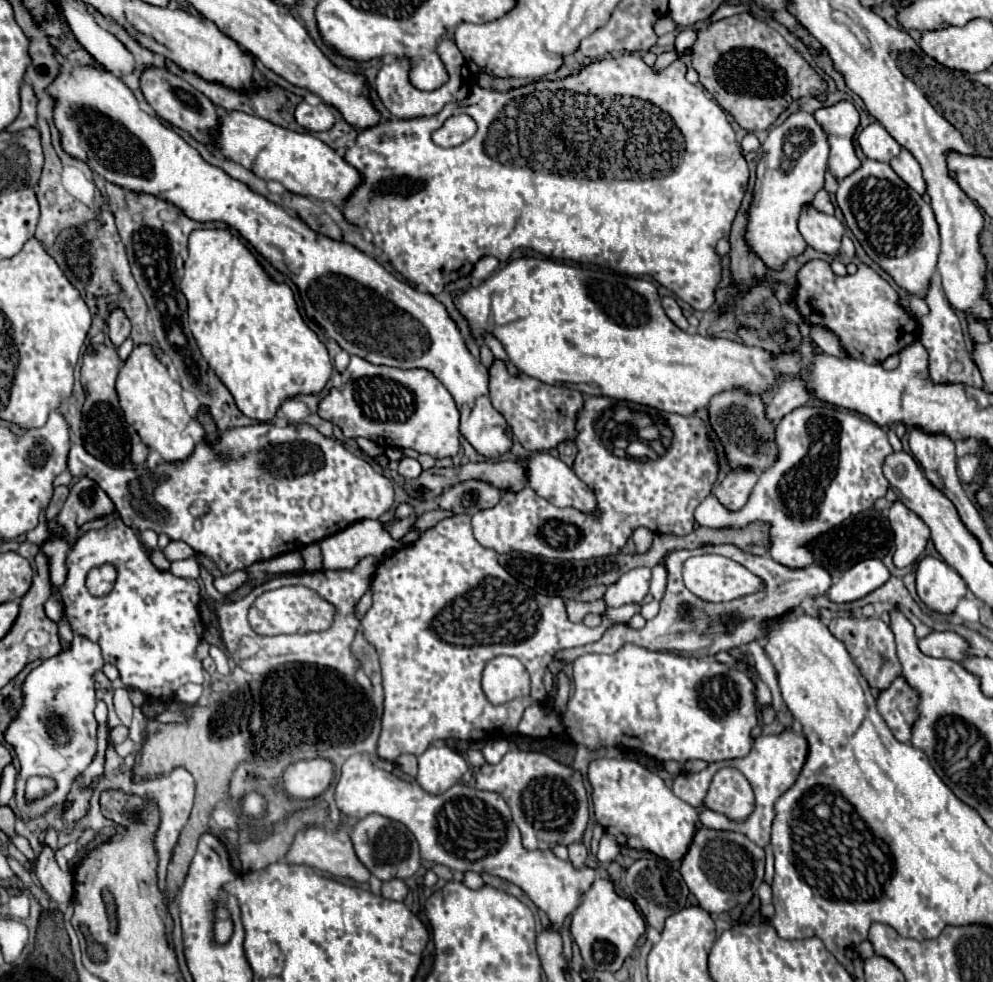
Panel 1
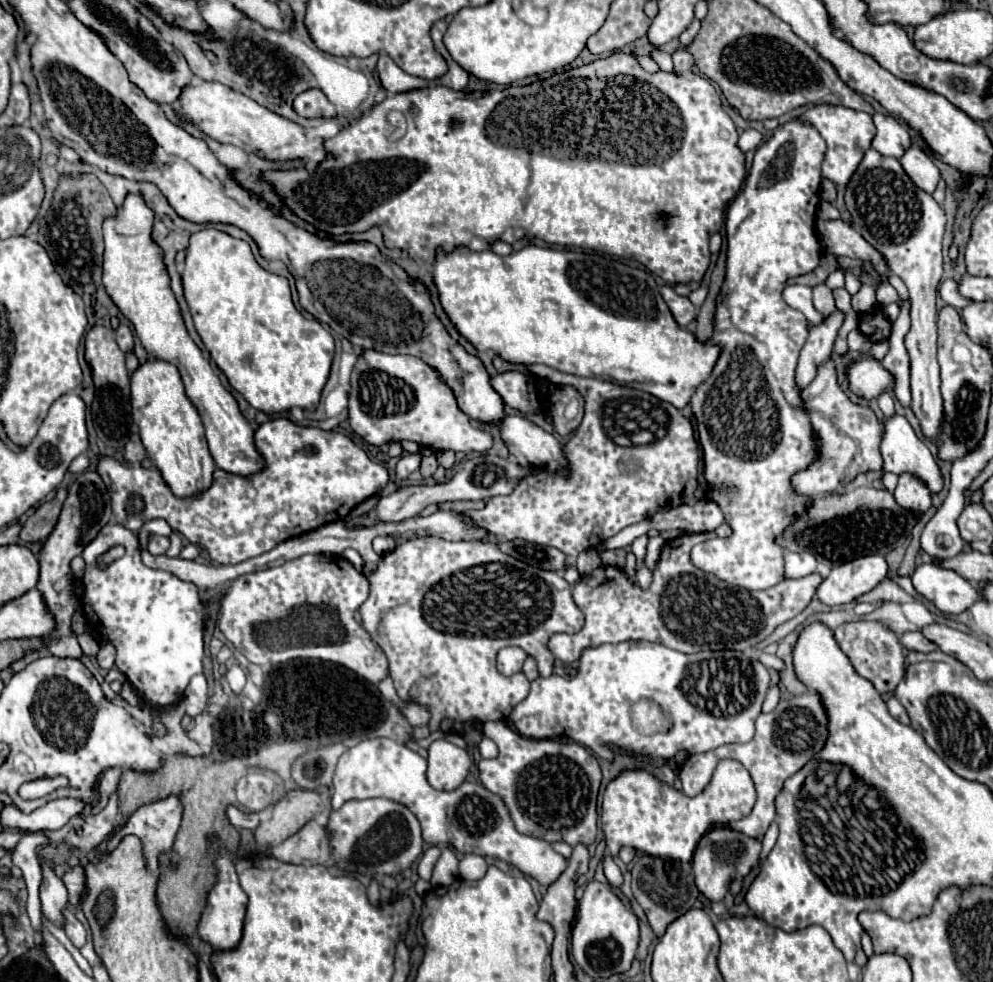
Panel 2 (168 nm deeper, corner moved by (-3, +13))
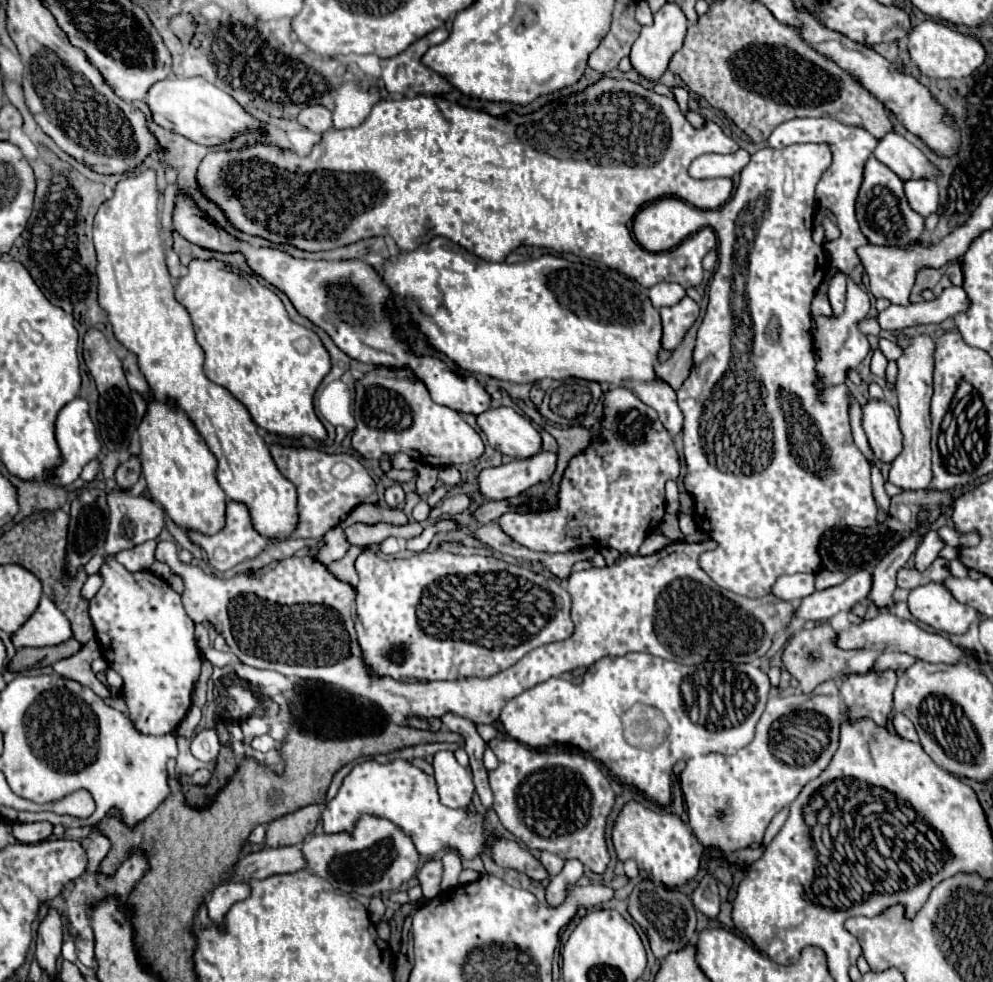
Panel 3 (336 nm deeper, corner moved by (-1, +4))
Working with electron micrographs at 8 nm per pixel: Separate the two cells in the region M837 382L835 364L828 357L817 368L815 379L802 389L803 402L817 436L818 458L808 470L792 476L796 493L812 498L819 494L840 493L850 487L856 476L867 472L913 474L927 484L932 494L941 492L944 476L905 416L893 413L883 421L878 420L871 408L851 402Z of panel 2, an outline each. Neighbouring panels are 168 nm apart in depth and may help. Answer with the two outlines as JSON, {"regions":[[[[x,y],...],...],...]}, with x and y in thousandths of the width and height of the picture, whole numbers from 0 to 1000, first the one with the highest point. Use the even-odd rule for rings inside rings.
{"regions":[[[[837,364],[823,375],[821,386],[808,396],[808,404],[824,451],[824,466],[814,479],[800,483],[798,494],[803,503],[816,506],[825,503],[846,502],[856,496],[866,482],[888,483],[887,453],[888,428],[884,428],[874,413],[857,409],[843,390],[843,379]]],[[[902,421],[891,424],[891,427],[888,429],[885,459],[887,459],[889,469],[889,481],[898,481],[904,484],[910,482],[922,484],[923,487],[927,487],[934,493],[939,503],[946,502],[951,495],[951,485],[942,466],[936,460],[934,453],[923,445],[921,438],[913,429],[911,424]]]]}

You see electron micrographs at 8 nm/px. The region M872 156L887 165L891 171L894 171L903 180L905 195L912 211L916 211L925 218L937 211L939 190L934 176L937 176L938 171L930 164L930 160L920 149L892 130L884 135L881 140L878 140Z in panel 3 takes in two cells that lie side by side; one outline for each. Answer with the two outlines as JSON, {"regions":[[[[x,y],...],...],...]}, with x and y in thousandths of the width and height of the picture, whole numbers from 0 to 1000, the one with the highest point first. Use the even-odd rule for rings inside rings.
{"regions":[[[[900,132],[884,143],[878,159],[905,178],[909,185],[913,182],[941,180],[945,177],[934,159]]],[[[941,180],[913,182],[910,195],[918,215],[932,222],[944,215],[946,193]]]]}

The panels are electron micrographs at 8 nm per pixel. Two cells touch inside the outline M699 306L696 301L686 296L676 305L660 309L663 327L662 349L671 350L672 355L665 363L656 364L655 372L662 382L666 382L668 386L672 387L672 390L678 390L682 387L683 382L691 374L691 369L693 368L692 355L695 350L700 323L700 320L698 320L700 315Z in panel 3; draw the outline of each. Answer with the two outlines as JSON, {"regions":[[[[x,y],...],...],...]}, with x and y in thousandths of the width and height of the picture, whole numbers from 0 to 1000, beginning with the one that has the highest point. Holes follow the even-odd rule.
{"regions":[[[[691,301],[681,311],[665,315],[668,356],[680,356],[688,348],[692,336],[703,326],[704,312],[701,307]]],[[[702,326],[692,336],[688,348],[680,356],[677,356],[676,364],[670,370],[661,371],[660,373],[661,383],[677,394],[677,397],[685,396],[692,383],[696,381],[698,375],[697,362],[700,356],[704,329],[705,326]]]]}

